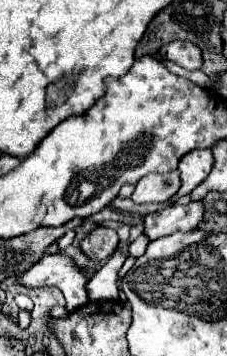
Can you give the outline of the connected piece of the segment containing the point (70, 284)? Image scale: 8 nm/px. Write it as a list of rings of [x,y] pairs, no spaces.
[[[45,254],[37,264],[33,264],[19,280],[23,286],[55,286],[67,298],[67,308],[73,312],[89,302],[87,284],[89,276],[85,268],[77,266],[65,254]]]

